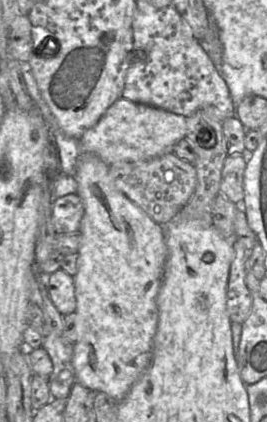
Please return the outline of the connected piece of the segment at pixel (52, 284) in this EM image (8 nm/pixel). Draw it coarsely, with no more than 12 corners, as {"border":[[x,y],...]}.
{"border":[[45,275],[51,300],[63,316],[76,312],[74,276]]}

